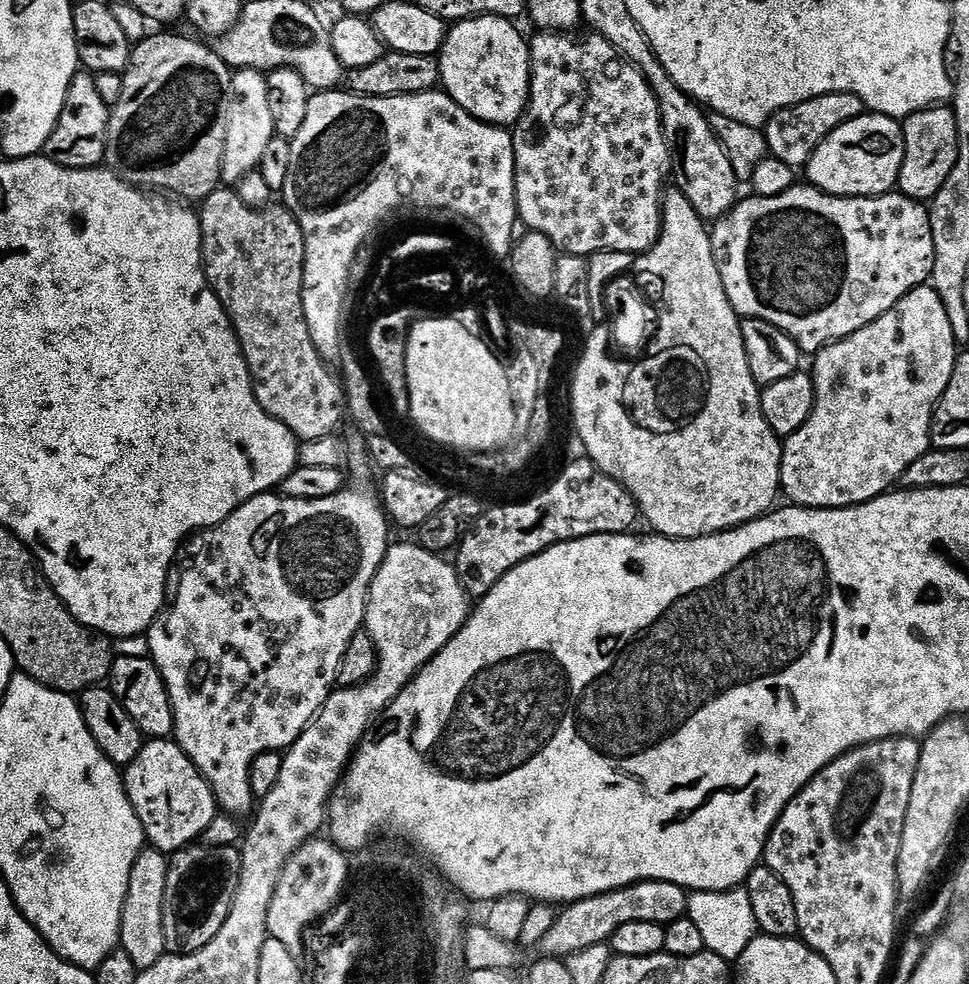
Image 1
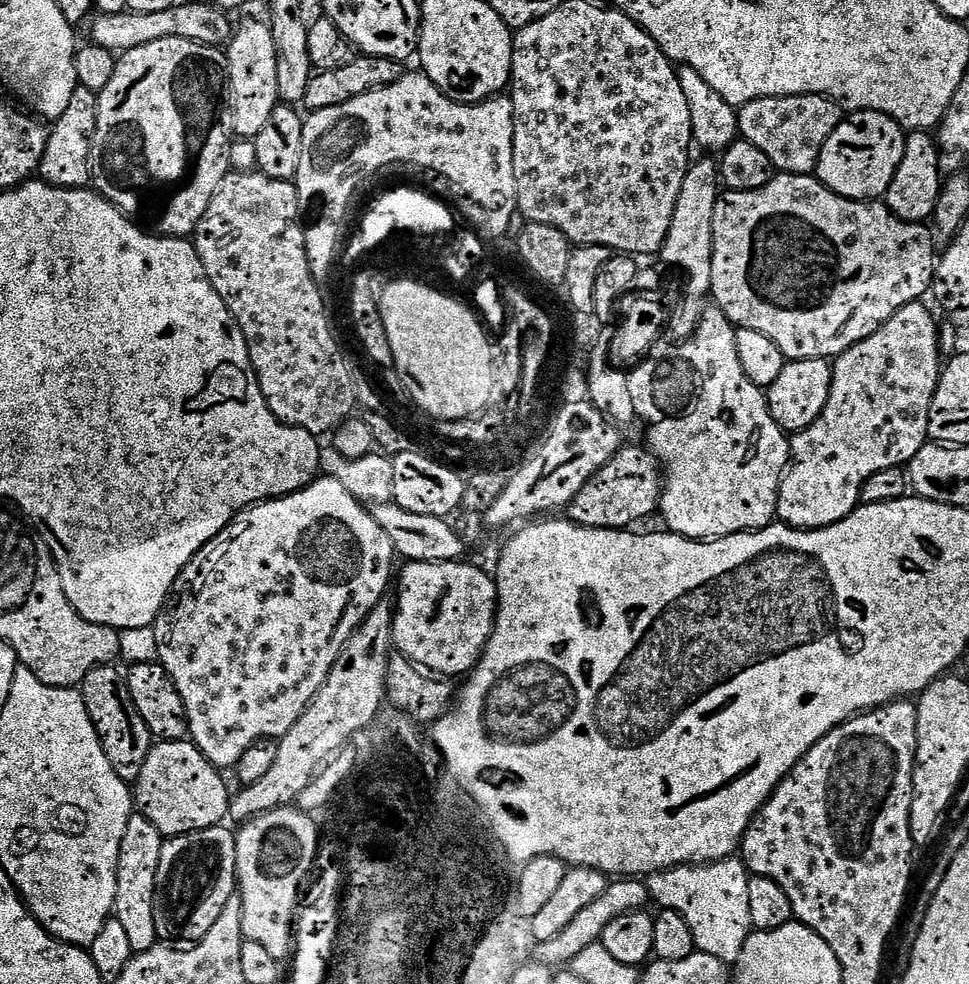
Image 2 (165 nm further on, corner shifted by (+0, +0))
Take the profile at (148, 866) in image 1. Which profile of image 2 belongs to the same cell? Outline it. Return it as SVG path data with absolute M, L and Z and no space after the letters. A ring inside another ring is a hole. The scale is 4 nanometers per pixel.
M134 814L126 822L126 834L122 834L122 846L116 871L116 906L114 919L122 922L126 939L133 953L146 952L158 944L154 930L154 902L156 901L156 879L158 862L162 858L162 846L166 837L150 822L150 818Z

